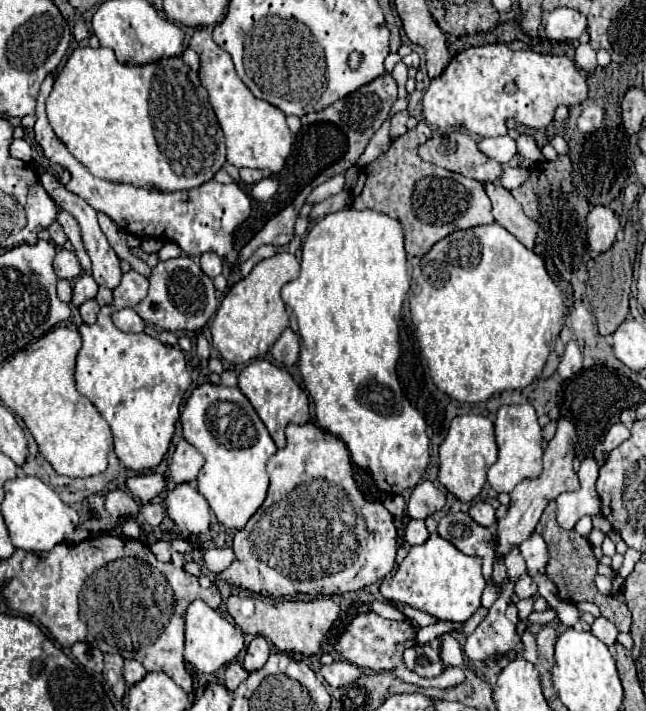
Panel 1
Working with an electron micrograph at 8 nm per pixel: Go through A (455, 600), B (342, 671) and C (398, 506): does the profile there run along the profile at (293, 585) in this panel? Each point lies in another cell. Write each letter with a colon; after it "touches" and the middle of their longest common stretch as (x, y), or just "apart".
A: touches (388, 577)
B: apart
C: touches (389, 511)

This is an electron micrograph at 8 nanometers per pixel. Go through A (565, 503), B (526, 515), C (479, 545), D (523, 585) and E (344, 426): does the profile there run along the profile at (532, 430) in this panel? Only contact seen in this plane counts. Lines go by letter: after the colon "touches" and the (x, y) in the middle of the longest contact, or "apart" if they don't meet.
A: apart
B: touches (535, 475)
C: apart
D: apart
E: apart

